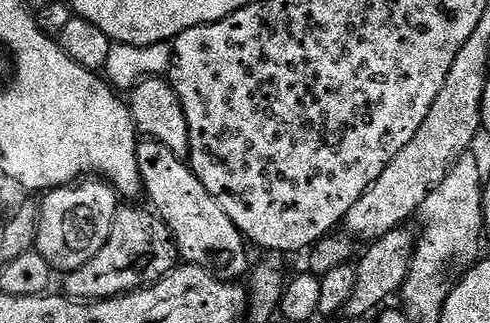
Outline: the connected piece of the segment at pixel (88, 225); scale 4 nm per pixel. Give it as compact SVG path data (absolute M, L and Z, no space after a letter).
M98 176L46 191L39 202L35 251L45 256L55 272L70 272L81 268L81 264L89 264L89 260L101 252L105 240L109 240L109 232L120 205L120 195L116 194L111 183Z

